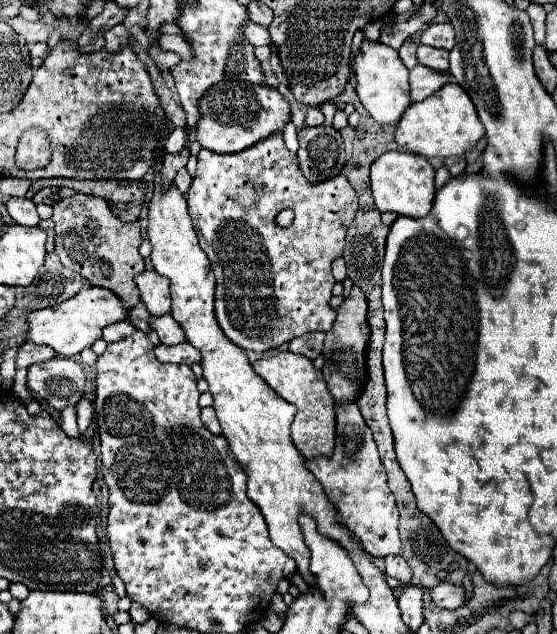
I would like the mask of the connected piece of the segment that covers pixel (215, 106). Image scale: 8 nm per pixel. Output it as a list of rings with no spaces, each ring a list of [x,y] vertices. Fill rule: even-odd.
[[[219,82],[199,102],[201,120],[197,122],[197,142],[211,152],[233,154],[245,148],[251,148],[271,134],[283,132],[291,122],[289,102],[275,90],[263,84],[247,84],[247,82]]]

